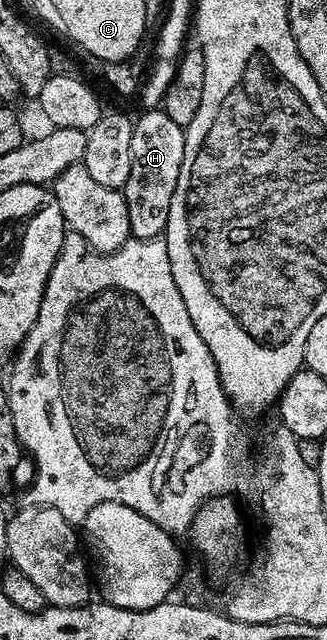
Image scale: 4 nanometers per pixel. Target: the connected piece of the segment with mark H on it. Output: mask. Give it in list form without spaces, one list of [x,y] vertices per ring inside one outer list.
[[[148,109],[140,114],[144,115],[135,116],[132,125],[134,138],[130,141],[130,177],[126,177],[126,185],[122,190],[126,209],[130,213],[131,238],[158,239],[168,227],[170,201],[174,201],[174,189],[178,189],[178,173],[182,173],[185,128],[178,126],[171,117],[166,117],[163,109]]]

